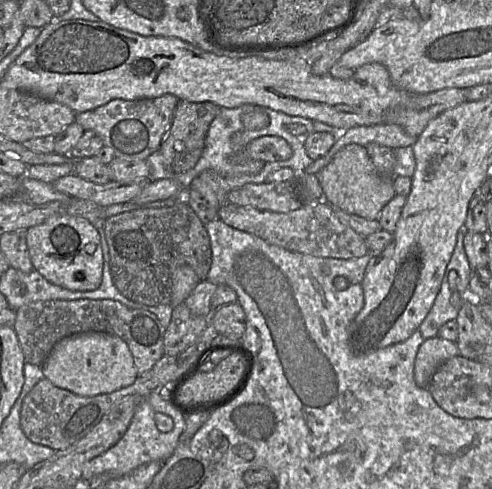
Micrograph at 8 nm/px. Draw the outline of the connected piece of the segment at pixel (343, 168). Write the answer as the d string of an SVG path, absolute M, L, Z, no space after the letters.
M357 144L342 148L332 161L318 172L317 178L325 201L346 213L366 219L378 219L382 209L396 195L394 177L382 175L373 164L366 148Z

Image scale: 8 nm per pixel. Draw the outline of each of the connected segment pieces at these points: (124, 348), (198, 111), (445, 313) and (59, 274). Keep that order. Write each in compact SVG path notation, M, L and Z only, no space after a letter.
M84 332L63 338L55 344L41 366L42 373L55 386L80 396L108 394L134 383L138 376L127 344L106 332Z
M178 100L170 127L159 149L168 171L183 174L196 166L205 147L209 126L219 109L220 107L211 102L194 103Z
M464 229L458 231L457 242L446 269L440 291L419 331L424 339L441 337L439 328L455 320L462 306L462 292L469 287L472 268L464 249Z
M53 215L42 224L26 230L31 262L50 283L71 291L99 288L103 275L103 253L97 229L86 219L70 215Z

